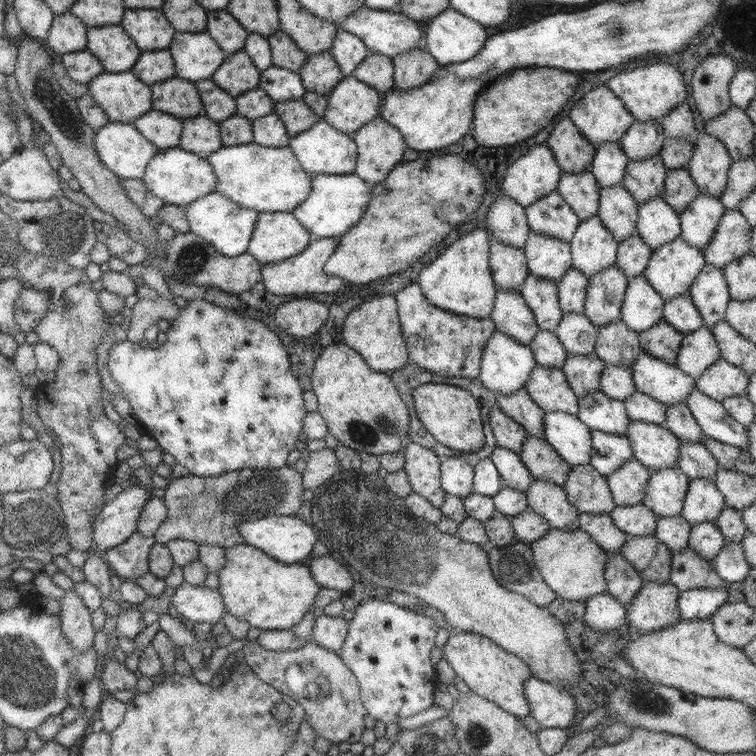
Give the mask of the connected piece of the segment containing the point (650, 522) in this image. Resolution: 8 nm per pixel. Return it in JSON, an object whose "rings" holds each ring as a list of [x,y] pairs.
{"rings":[[[642,503],[616,505],[609,514],[614,524],[629,536],[650,536],[656,532],[659,516]]]}

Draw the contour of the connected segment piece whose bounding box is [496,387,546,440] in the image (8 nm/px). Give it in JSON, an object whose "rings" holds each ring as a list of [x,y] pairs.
{"rings":[[[522,387],[512,394],[497,393],[496,400],[497,406],[522,425],[528,436],[544,440],[544,415],[546,412],[532,400],[526,387]]]}

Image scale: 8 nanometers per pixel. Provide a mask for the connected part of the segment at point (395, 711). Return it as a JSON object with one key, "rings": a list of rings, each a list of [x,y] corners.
{"rings":[[[370,597],[354,609],[340,658],[358,679],[360,696],[372,718],[392,724],[414,716],[435,705],[434,692],[440,686],[438,674],[430,661],[430,650],[436,647],[438,624],[422,607],[410,608],[405,599],[393,603]]]}

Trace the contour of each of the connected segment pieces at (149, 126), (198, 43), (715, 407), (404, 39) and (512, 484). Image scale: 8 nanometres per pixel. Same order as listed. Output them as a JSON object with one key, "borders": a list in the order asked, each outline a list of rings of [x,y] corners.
{"borders":[[[[150,109],[146,114],[137,118],[133,125],[159,150],[179,146],[183,121],[177,116]]],[[[176,31],[168,50],[172,52],[178,77],[193,83],[212,78],[228,56],[207,32]]],[[[694,387],[686,397],[686,404],[701,426],[705,437],[748,450],[747,428],[728,415],[720,401],[708,397],[698,387]]],[[[364,6],[344,17],[340,24],[336,25],[338,28],[361,38],[370,52],[382,53],[391,59],[397,54],[420,48],[422,41],[426,43],[426,32],[422,32],[422,28],[418,26],[418,21],[412,20],[412,18],[408,18],[408,16],[397,11],[376,10]]],[[[497,446],[492,452],[491,459],[502,477],[502,487],[516,489],[524,493],[528,492],[534,478],[519,454],[508,448]]]]}

